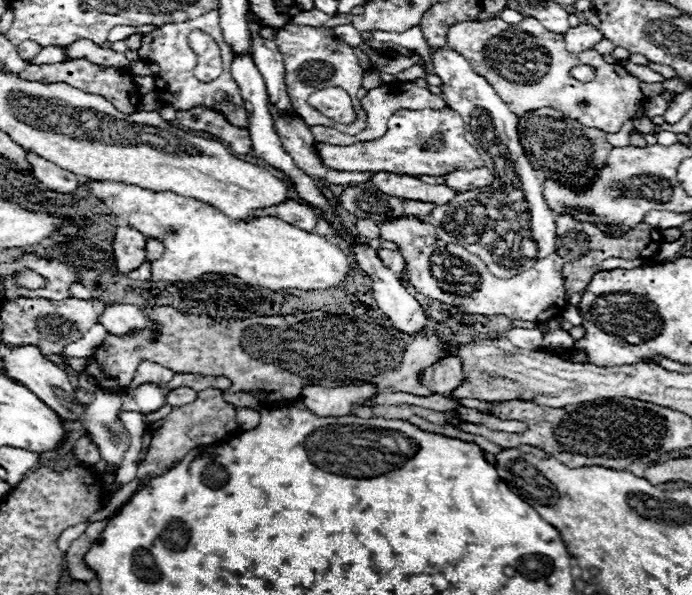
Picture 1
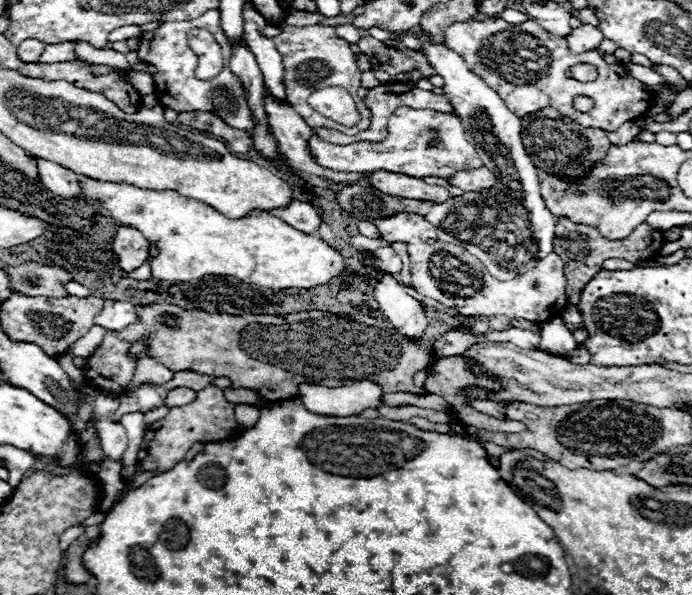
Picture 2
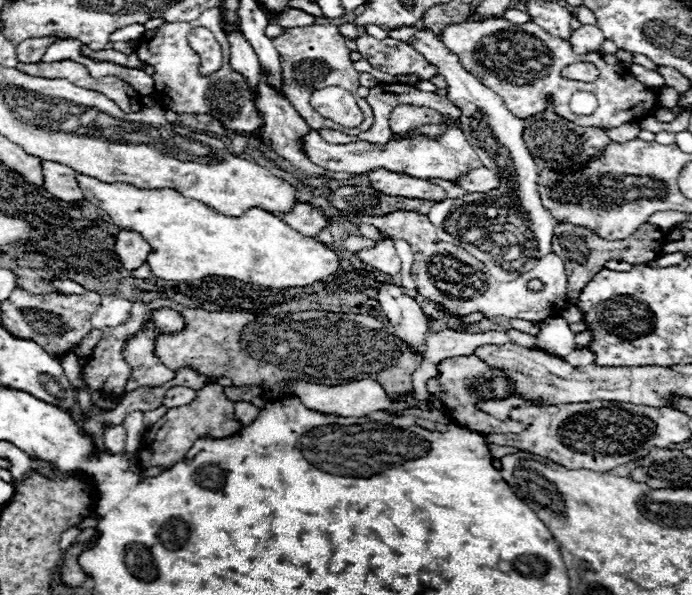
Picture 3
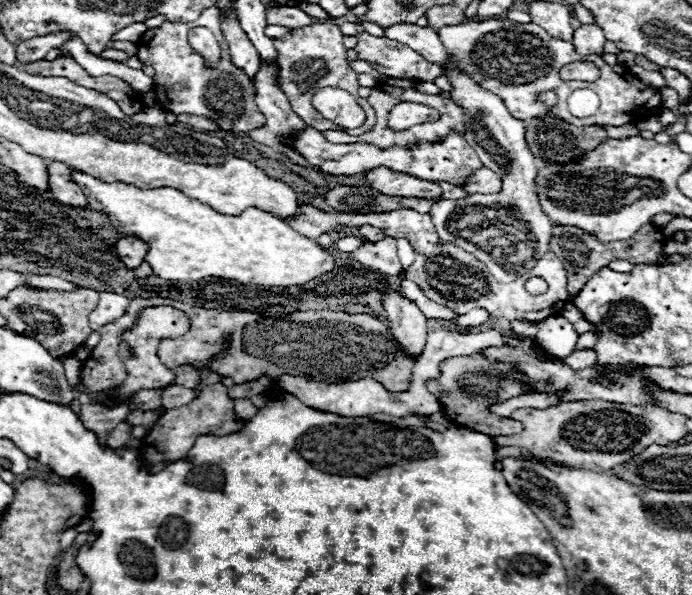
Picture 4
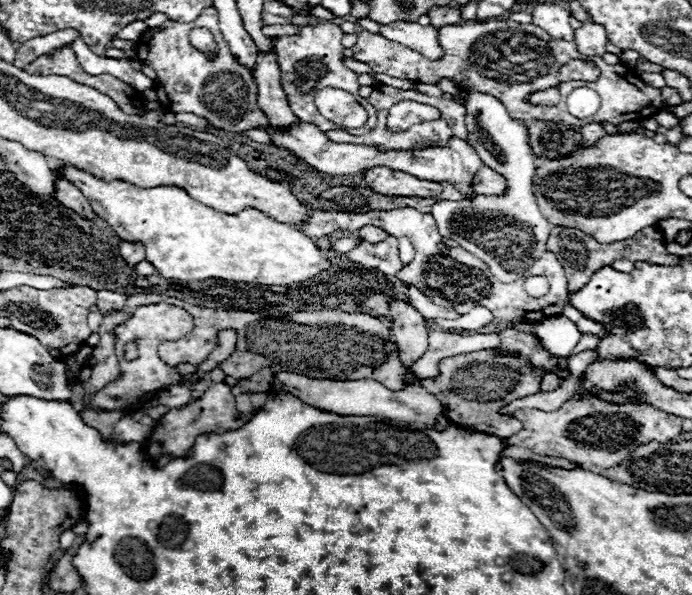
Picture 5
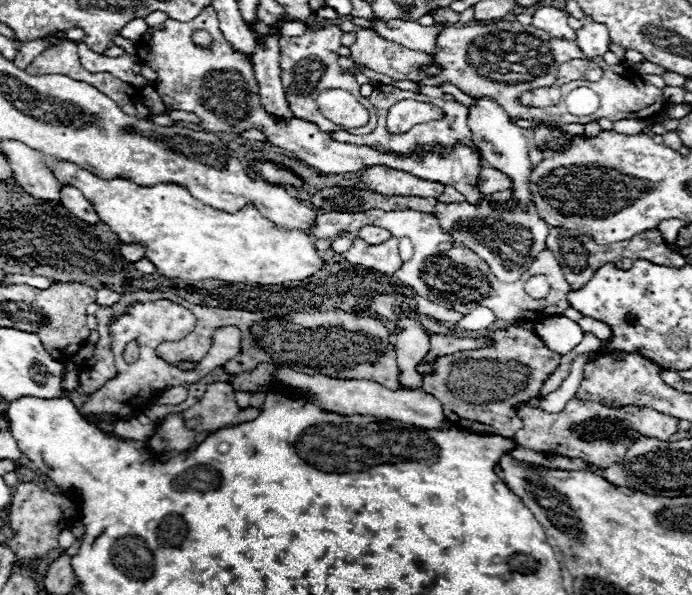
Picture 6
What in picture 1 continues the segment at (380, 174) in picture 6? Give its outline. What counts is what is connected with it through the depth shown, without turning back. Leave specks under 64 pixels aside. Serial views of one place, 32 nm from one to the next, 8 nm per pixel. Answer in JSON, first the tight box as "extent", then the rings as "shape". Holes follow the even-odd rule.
{"extent":[371,172,454,204],"shape":[[[377,172],[371,178],[372,183],[388,196],[408,198],[408,200],[424,200],[432,204],[446,204],[454,198],[454,192],[448,186],[424,184],[422,180],[406,174]]]}

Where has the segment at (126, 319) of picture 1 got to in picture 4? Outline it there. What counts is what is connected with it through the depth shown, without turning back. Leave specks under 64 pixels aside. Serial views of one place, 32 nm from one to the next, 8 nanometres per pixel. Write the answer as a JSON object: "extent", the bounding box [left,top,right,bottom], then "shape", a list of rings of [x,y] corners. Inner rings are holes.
{"extent":[90,292,128,330],"shape":[[[100,292],[98,308],[96,308],[96,312],[90,314],[90,328],[98,330],[108,320],[114,320],[114,318],[122,316],[126,306],[128,306],[128,298],[124,298],[120,294],[114,294],[114,292]]]}

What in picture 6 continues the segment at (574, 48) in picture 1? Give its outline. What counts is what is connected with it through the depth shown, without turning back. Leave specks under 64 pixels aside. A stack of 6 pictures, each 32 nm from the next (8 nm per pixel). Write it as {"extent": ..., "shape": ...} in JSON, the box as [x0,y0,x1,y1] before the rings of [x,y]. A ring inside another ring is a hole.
{"extent":[576,22,610,56],"shape":[[[586,22],[576,30],[576,42],[586,56],[602,56],[610,48],[610,32],[604,24]]]}

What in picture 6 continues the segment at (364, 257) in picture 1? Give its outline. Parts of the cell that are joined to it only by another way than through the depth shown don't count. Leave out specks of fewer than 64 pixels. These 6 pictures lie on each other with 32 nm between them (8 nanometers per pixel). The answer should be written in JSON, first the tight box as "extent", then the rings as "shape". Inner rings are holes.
{"extent":[394,318,430,388],"shape":[[[402,318],[398,322],[398,330],[394,334],[394,352],[400,368],[400,384],[402,388],[420,388],[422,374],[418,372],[418,364],[426,358],[430,344],[428,336],[422,330],[420,322],[414,318]]]}

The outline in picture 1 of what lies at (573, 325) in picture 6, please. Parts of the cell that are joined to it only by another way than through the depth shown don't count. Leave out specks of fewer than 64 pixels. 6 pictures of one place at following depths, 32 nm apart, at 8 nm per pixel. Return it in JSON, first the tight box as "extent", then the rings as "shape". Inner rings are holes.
{"extent":[540,318,576,352],"shape":[[[552,318],[544,324],[548,326],[548,332],[544,334],[544,340],[542,340],[540,348],[548,350],[548,352],[570,352],[570,350],[574,350],[574,344],[576,344],[574,338],[566,330],[560,328],[558,320]]]}

